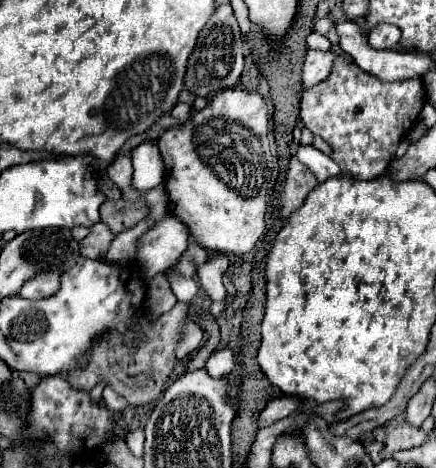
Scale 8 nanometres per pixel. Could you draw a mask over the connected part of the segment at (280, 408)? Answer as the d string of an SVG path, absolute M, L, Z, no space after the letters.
M279 396L279 398L271 400L271 402L263 408L263 412L259 414L259 420L257 420L259 428L271 426L273 422L277 422L277 420L281 420L281 418L297 412L297 406L299 406L299 404L301 404L301 400L295 398L295 396Z

